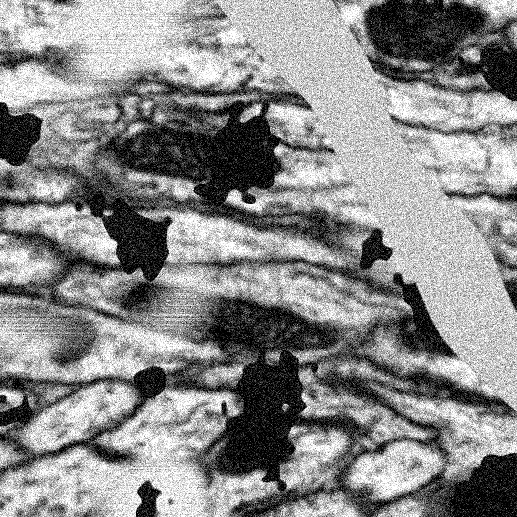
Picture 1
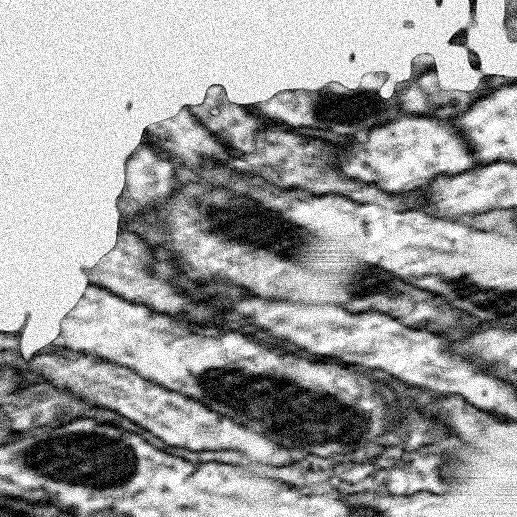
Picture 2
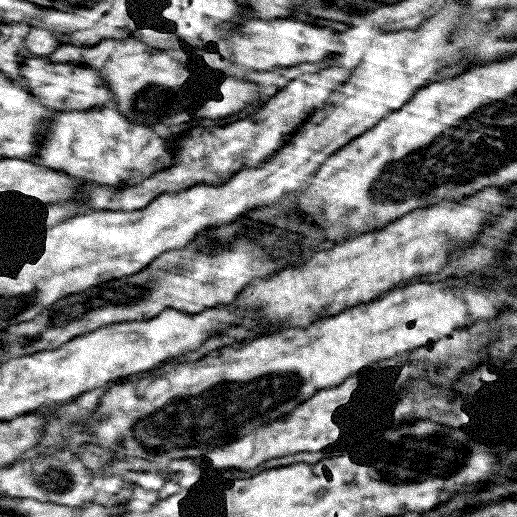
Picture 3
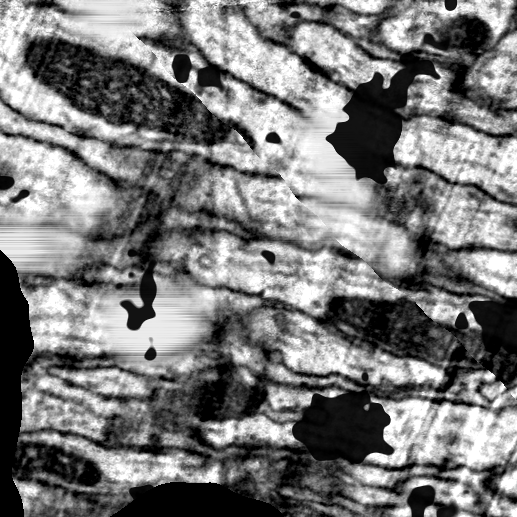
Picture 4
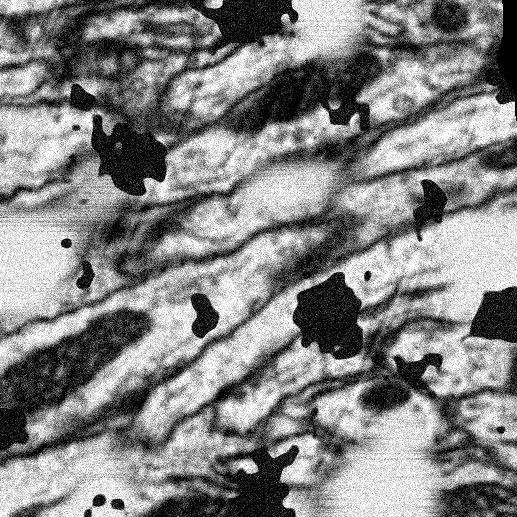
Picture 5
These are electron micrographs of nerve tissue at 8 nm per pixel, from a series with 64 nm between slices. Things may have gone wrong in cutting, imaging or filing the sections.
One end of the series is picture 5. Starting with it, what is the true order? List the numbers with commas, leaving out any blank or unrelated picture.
5, 4, 3, 2, 1

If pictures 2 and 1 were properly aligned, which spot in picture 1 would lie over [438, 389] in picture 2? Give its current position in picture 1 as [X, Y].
[43, 207]

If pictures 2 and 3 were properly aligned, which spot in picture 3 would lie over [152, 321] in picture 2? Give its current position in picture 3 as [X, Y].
[351, 319]

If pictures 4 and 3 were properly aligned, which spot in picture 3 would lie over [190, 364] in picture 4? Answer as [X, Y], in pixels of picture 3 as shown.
[441, 423]

